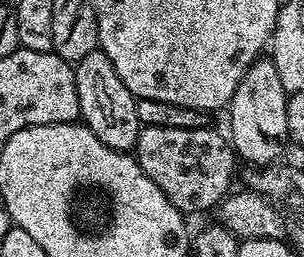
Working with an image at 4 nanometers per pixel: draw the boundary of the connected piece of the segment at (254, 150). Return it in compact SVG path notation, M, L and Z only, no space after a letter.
M273 59L253 61L240 79L240 87L232 95L228 106L230 113L230 133L228 140L234 146L235 154L247 161L247 166L261 167L273 165L288 146L288 94L284 83L280 83L280 71L276 71Z

